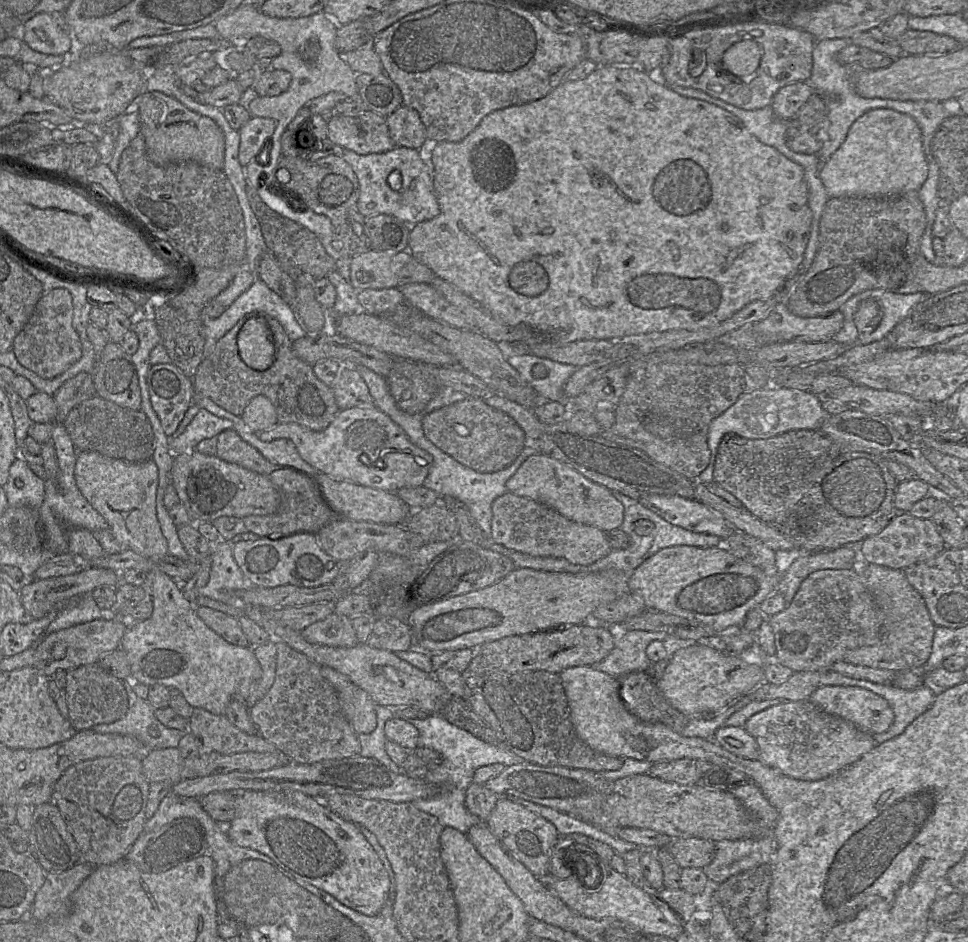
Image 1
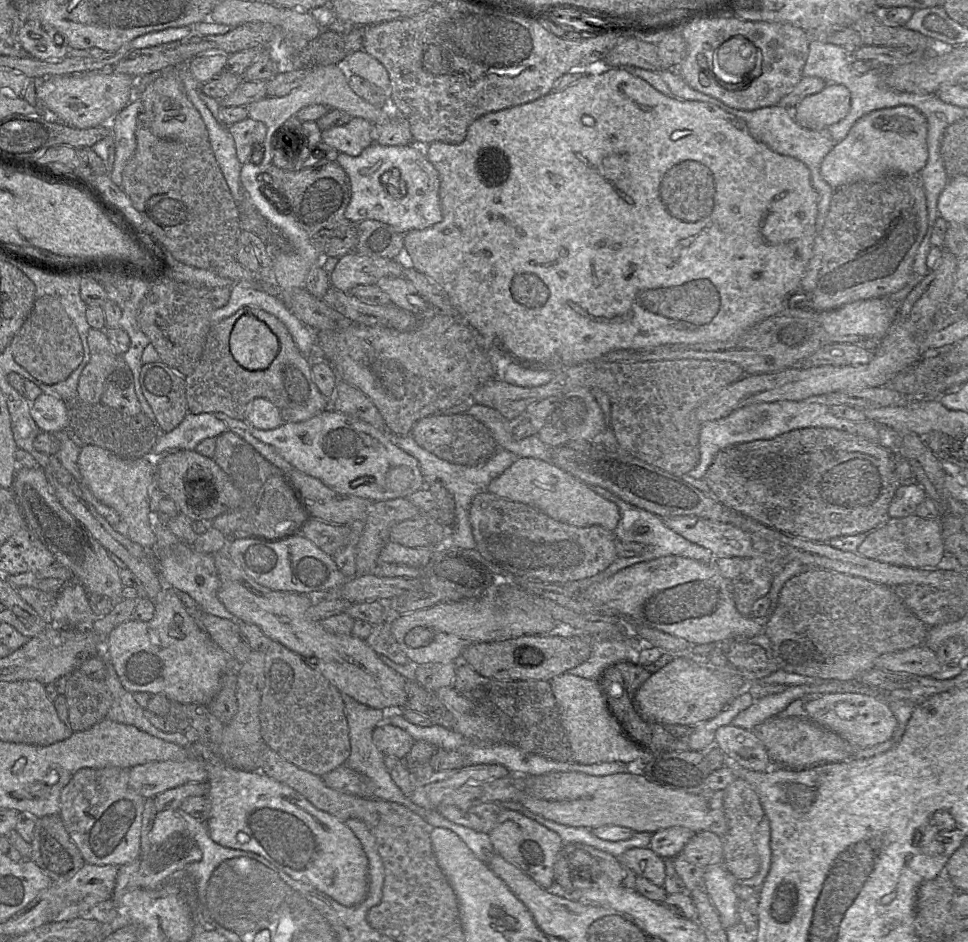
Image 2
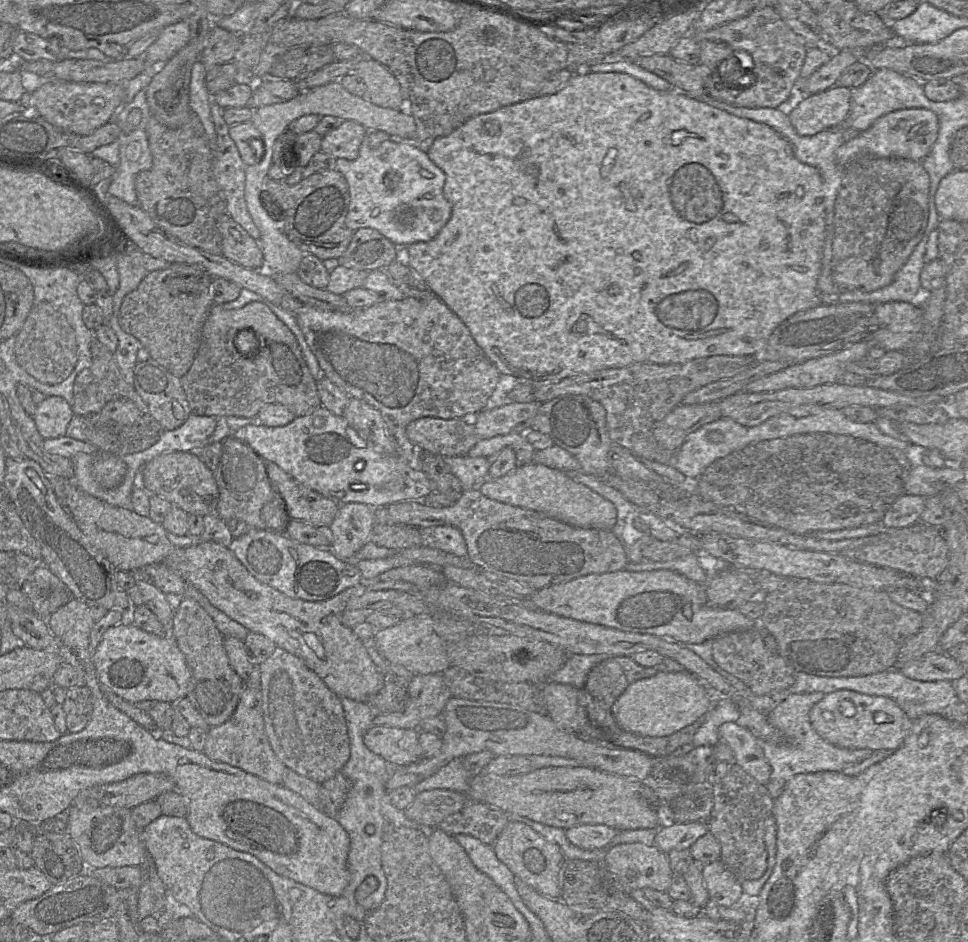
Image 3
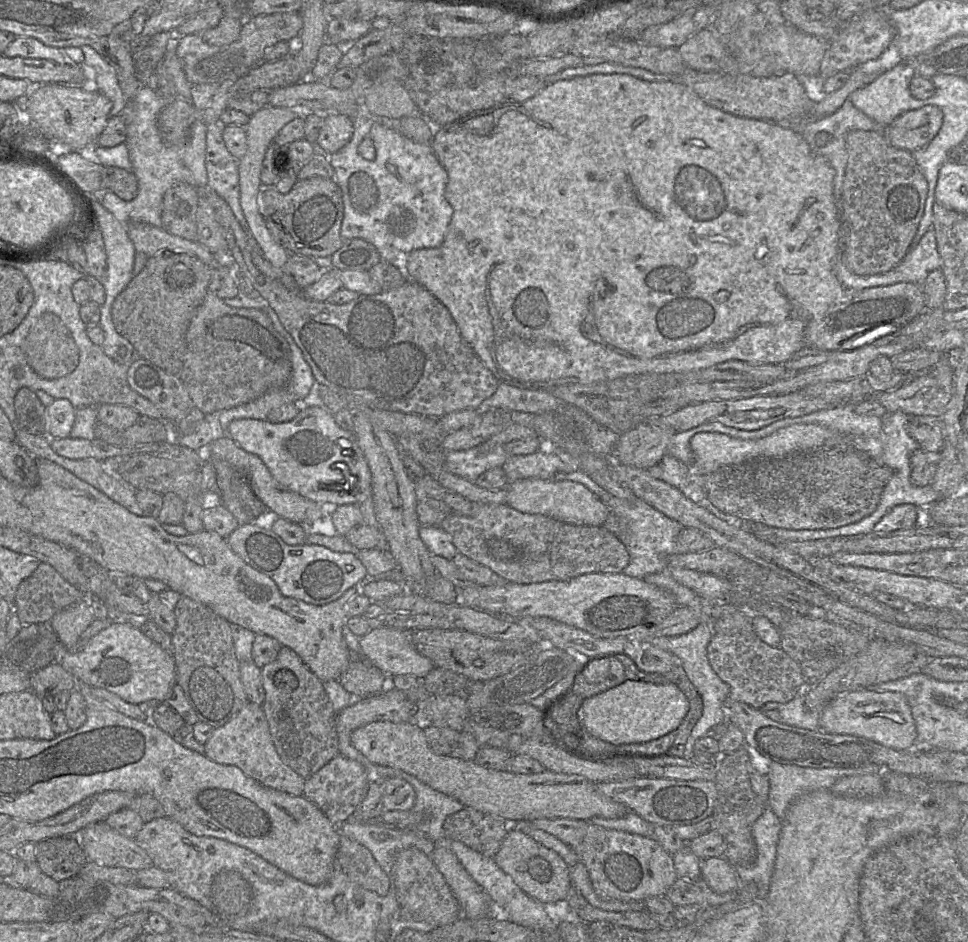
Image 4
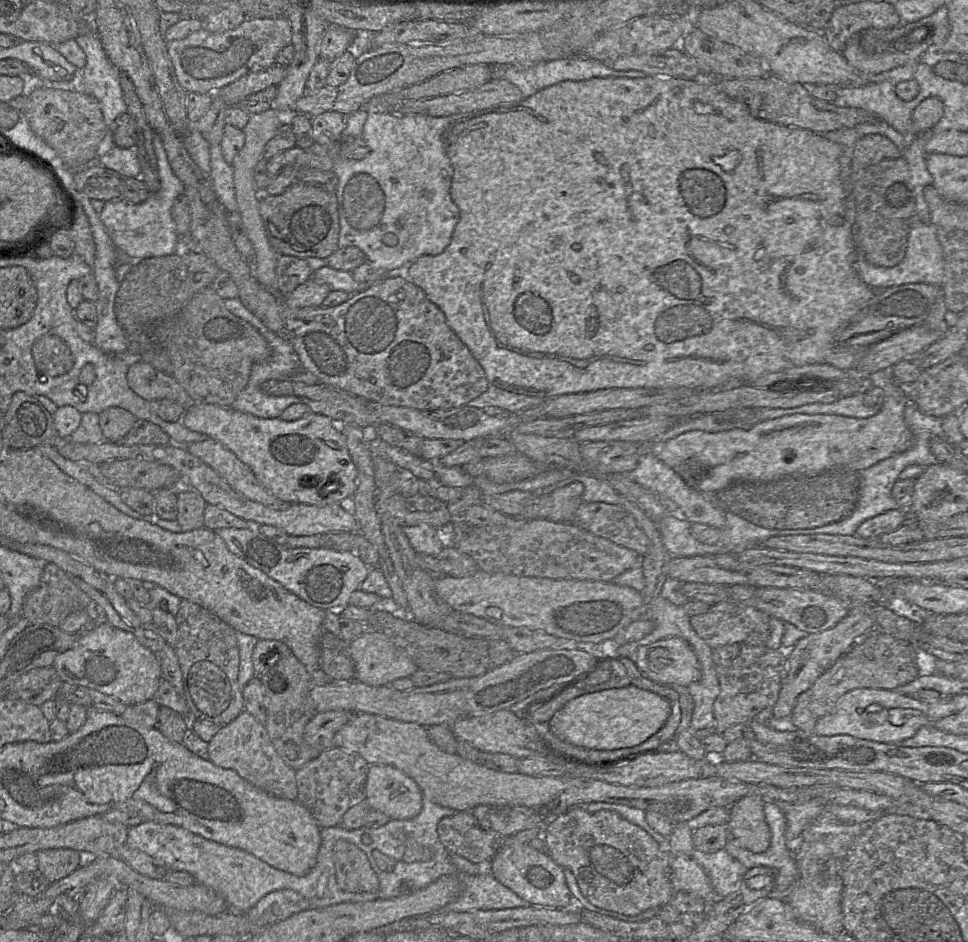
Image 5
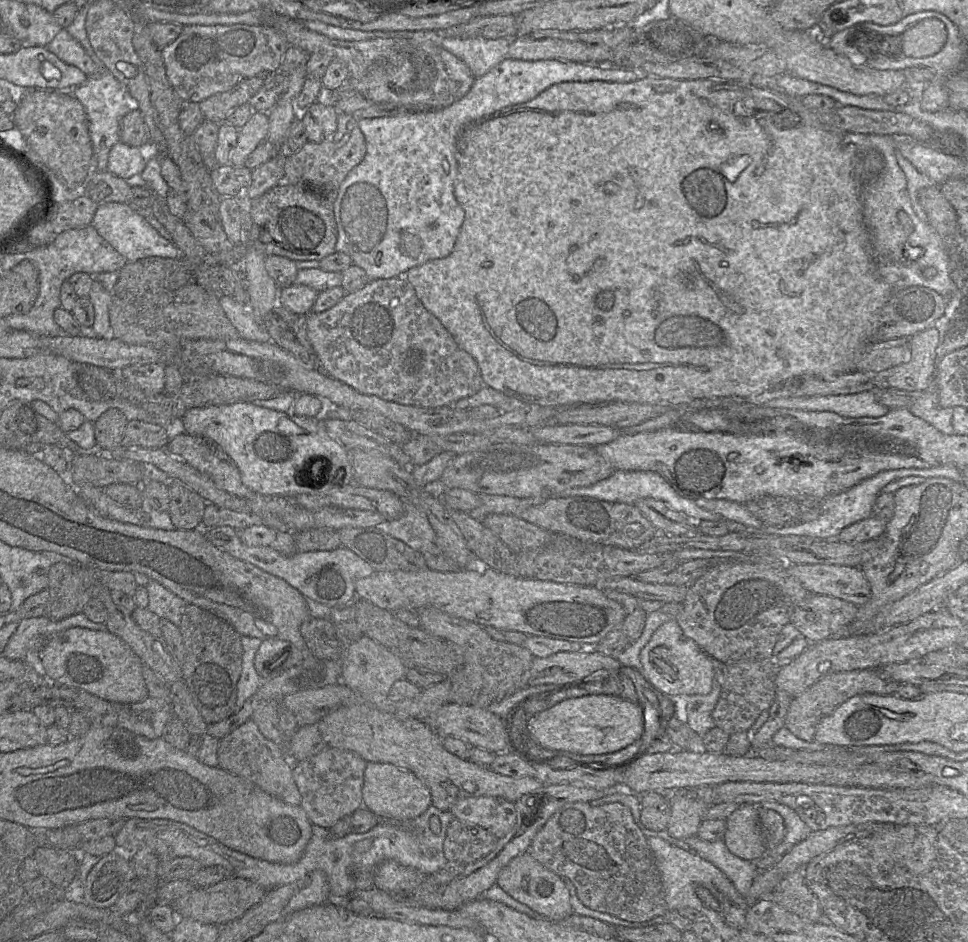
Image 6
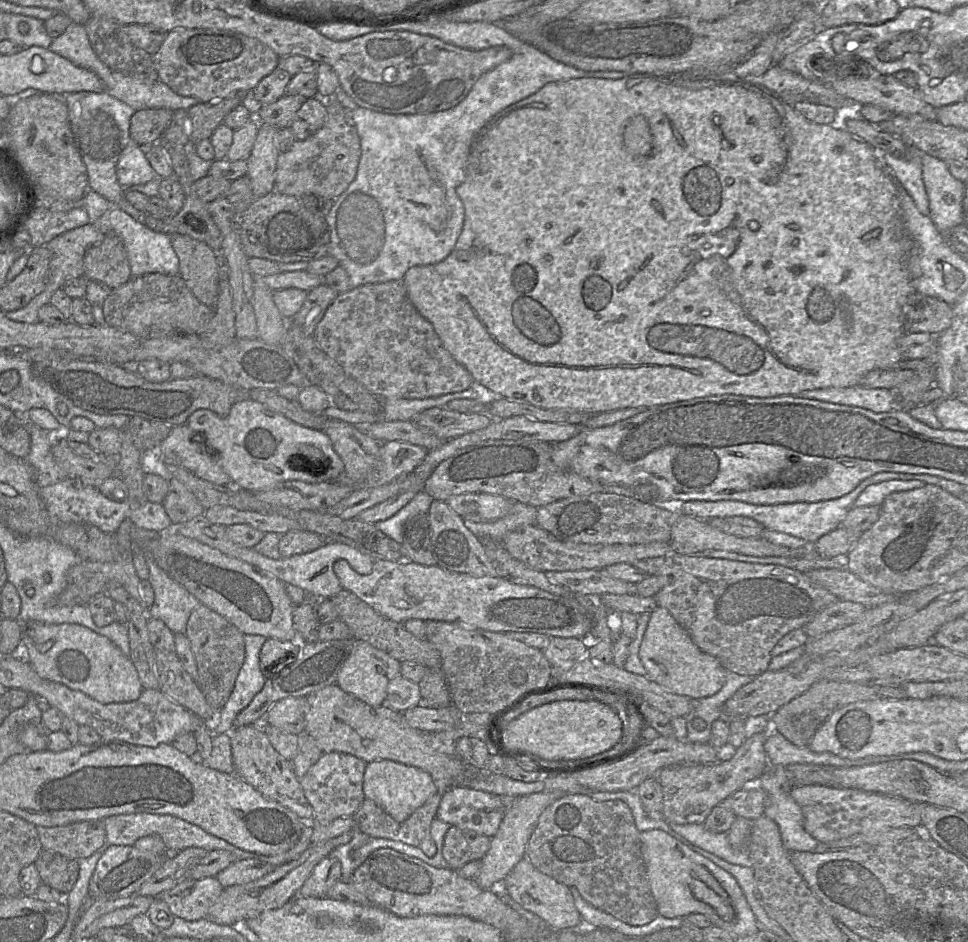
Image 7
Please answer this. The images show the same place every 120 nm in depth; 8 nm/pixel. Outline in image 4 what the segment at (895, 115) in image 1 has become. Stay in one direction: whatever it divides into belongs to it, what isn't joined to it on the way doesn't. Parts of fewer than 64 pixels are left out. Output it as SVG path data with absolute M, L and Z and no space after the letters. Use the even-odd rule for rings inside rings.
M934 105L905 112L884 128L883 134L895 148L914 152L926 146L943 122L941 109Z

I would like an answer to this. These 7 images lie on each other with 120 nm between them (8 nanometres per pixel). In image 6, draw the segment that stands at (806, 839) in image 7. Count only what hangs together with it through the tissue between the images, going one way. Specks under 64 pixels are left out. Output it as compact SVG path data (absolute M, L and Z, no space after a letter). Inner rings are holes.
M764 801L757 806L759 808L773 810L783 818L785 825L784 839L776 848L767 850L767 855L777 857L778 861L794 845L805 840L812 832L799 815L793 809L784 804L775 801Z

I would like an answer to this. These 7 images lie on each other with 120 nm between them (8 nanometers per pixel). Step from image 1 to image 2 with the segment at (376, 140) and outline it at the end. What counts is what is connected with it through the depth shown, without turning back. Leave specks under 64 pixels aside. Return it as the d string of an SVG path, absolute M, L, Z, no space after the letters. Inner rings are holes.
M353 117L342 126L322 131L322 142L350 156L359 156L361 152L374 143L373 124L363 118Z

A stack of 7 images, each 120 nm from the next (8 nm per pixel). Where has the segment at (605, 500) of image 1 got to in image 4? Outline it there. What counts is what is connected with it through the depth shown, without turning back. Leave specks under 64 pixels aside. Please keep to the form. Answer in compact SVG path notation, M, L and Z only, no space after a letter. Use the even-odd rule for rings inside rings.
M527 478L509 483L506 488L505 504L511 508L527 514L542 514L573 525L602 526L610 512L609 507L587 487L570 480Z

